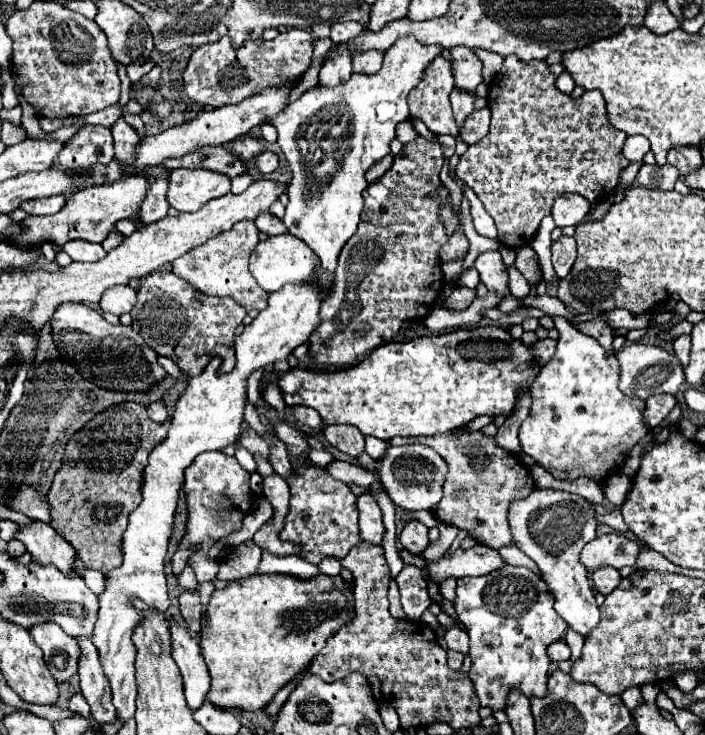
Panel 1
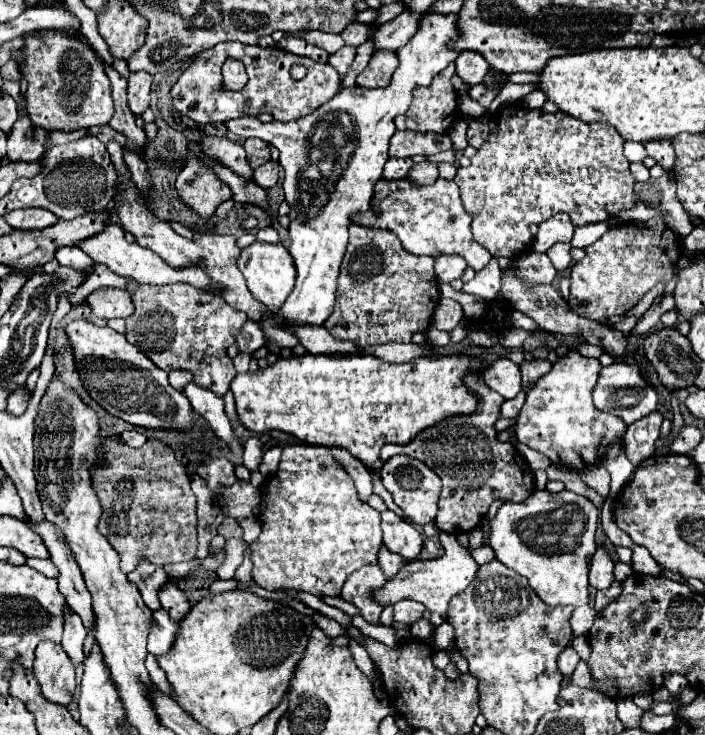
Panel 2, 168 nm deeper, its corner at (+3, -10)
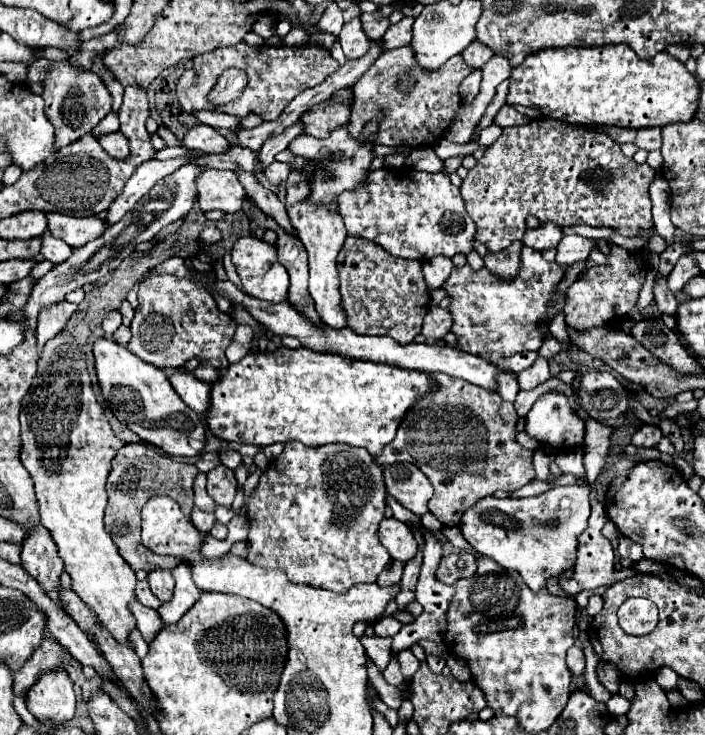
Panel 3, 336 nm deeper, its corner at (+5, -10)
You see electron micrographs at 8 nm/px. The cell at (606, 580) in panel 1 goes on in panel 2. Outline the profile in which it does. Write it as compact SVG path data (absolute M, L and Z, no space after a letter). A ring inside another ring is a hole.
M598 547L590 561L590 585L596 589L608 589L614 581L614 563L604 547Z

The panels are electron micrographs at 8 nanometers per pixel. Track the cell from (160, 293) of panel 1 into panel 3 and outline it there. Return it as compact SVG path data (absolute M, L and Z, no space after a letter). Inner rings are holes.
M152 275L140 285L138 301L140 305L132 319L132 341L128 343L128 349L140 359L144 359L146 363L152 363L154 367L160 367L160 369L180 367L192 357L200 357L202 363L196 369L196 377L202 379L204 383L214 383L220 377L220 371L228 367L228 359L224 351L234 337L236 321L218 309L212 295L194 281L174 281L174 275Z

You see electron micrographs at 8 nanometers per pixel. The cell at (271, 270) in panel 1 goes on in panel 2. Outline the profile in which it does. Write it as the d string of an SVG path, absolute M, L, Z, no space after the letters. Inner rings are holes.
M252 243L250 247L242 249L240 257L238 257L238 267L242 271L242 275L246 277L248 289L250 293L262 301L268 309L278 309L284 305L288 293L292 291L294 279L296 279L296 267L292 263L292 255L288 255L284 245L268 245L268 243Z

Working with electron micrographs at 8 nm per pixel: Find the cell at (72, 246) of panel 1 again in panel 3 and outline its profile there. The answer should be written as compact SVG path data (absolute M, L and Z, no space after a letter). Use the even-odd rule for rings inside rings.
M46 231L44 237L42 237L42 249L40 249L40 253L42 253L42 257L46 261L52 261L52 263L58 265L58 263L64 263L72 255L72 247L62 243L60 239L54 239L50 235L50 231Z

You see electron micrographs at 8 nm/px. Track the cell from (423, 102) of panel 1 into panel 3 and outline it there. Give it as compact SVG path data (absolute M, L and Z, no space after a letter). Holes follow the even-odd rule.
M410 45L382 53L354 85L354 107L348 125L350 135L354 139L360 139L366 123L370 123L380 113L382 117L378 121L378 133L374 137L368 137L370 143L390 147L436 145L444 137L456 111L462 105L458 87L464 81L464 77L472 71L474 67L466 65L462 55L454 55L454 59L450 59L446 65L430 73L418 67L418 61L414 59L414 51L410 51Z

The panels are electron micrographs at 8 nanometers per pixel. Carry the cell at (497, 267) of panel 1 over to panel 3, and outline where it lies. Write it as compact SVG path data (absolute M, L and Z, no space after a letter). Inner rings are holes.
M382 167L372 171L354 191L340 193L338 211L348 235L370 239L396 257L430 261L436 255L468 255L474 249L476 225L464 209L460 189L444 173Z

